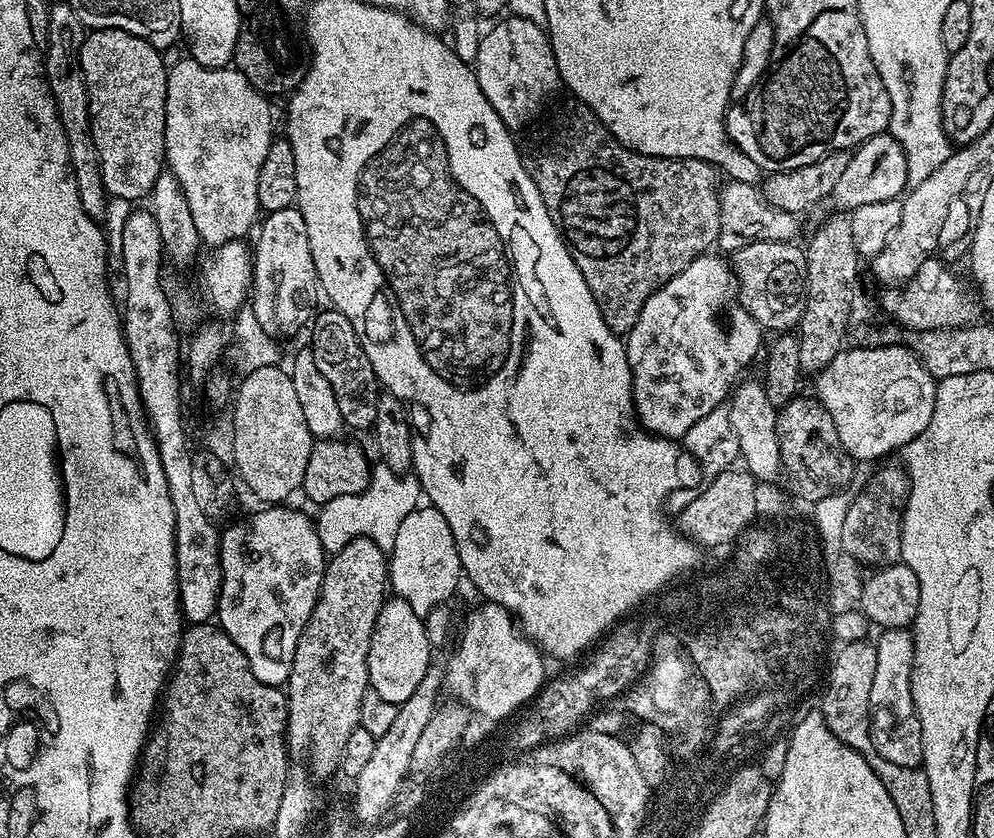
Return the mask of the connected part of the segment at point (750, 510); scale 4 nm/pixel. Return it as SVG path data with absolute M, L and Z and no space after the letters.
M733 466L728 471L711 477L707 483L703 485L704 492L697 491L697 496L681 507L678 513L679 531L705 549L716 548L719 544L731 545L744 528L757 519L758 481L751 472Z

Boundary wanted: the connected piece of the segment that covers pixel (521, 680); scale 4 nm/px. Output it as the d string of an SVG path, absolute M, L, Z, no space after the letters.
M480 602L480 605L473 610L468 616L468 621L464 624L464 633L460 636L460 645L456 648L456 653L452 656L452 661L447 661L446 664L446 688L447 691L452 691L457 701L459 703L466 705L473 713L476 712L480 716L485 716L488 720L504 720L507 718L511 712L519 713L521 709L525 707L531 701L532 697L544 687L546 683L546 675L544 676L544 663L546 663L545 657L542 655L539 648L520 631L513 615L511 612L506 611L506 609L500 604L490 604L487 602Z

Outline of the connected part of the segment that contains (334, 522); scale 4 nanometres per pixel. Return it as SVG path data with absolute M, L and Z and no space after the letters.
M383 462L377 463L372 468L372 477L364 492L334 498L319 505L317 512L320 513L314 516L318 538L328 554L342 550L346 542L356 538L370 538L379 548L390 550L395 544L398 526L418 507L421 500L420 481L415 475L401 474L390 470L390 466Z

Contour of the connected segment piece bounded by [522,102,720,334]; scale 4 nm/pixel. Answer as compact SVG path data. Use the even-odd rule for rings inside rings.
M579 102L571 103L566 105L529 142L528 149L526 147L523 149L524 168L530 174L534 186L538 186L538 194L542 194L542 202L546 202L546 210L550 214L550 218L556 223L561 236L568 243L570 254L574 258L578 270L582 270L582 278L586 278L586 286L590 286L590 294L594 294L594 302L598 302L606 326L610 326L610 330L617 334L627 334L634 326L634 322L638 322L638 314L642 314L642 306L646 306L649 298L663 284L670 282L670 278L682 274L682 270L686 270L686 266L690 266L690 262L694 262L700 256L705 255L711 249L708 248L711 244L713 247L719 241L720 188L718 183L716 184L718 172L713 165L698 158L662 158L661 156L647 156L641 152L630 150L622 142L618 142L618 138L614 138L614 134L610 134L610 130L594 115L590 106Z

